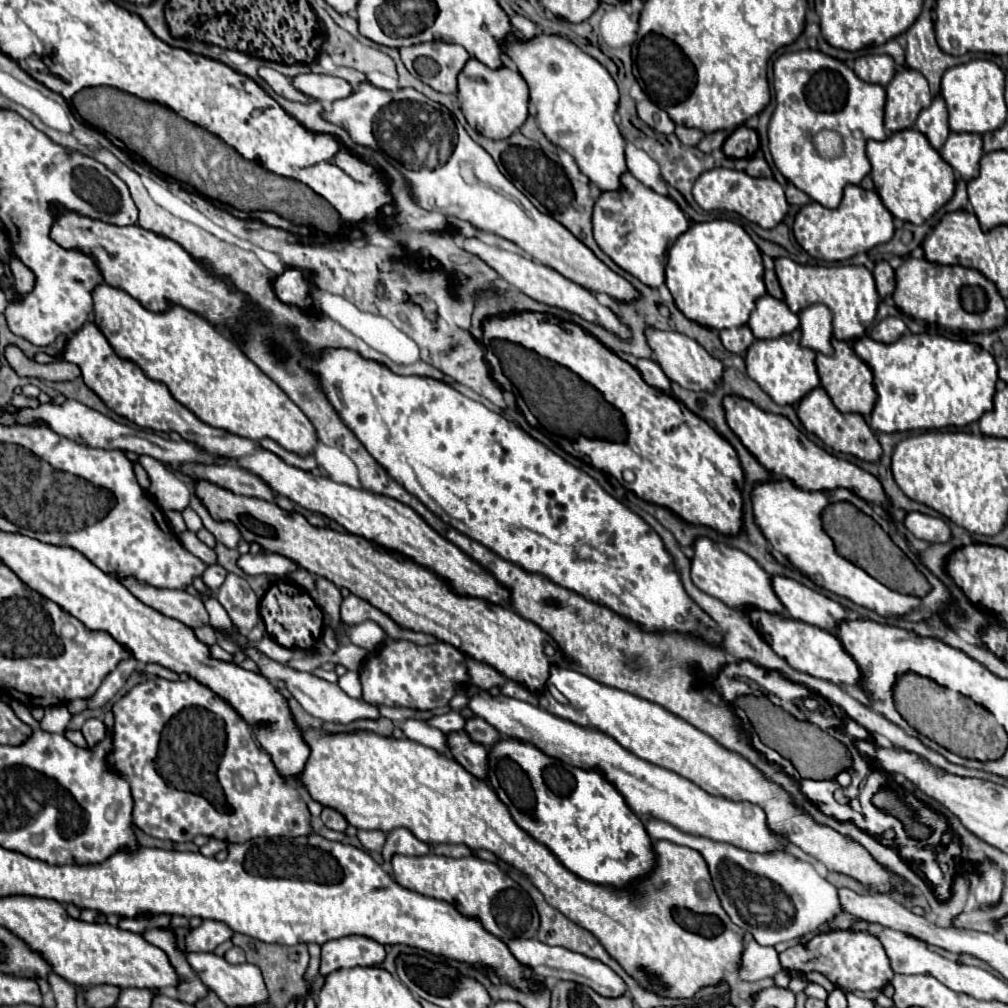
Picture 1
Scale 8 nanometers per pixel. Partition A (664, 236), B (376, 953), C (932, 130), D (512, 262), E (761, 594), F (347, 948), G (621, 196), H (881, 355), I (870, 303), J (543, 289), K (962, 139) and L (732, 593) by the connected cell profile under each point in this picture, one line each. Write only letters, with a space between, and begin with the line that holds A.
A G
B F
C
D J
E L
H
I
K

